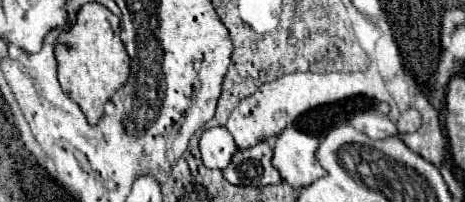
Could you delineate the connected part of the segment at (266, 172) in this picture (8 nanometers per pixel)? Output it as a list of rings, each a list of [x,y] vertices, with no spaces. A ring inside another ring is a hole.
[[[266,140],[254,148],[236,150],[232,162],[224,170],[224,178],[236,186],[268,186],[282,182],[282,176],[272,166],[272,144]]]

